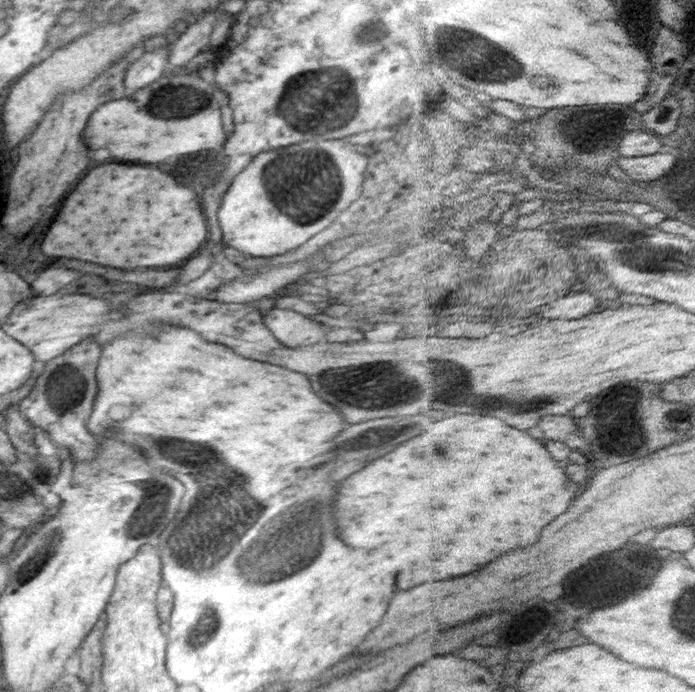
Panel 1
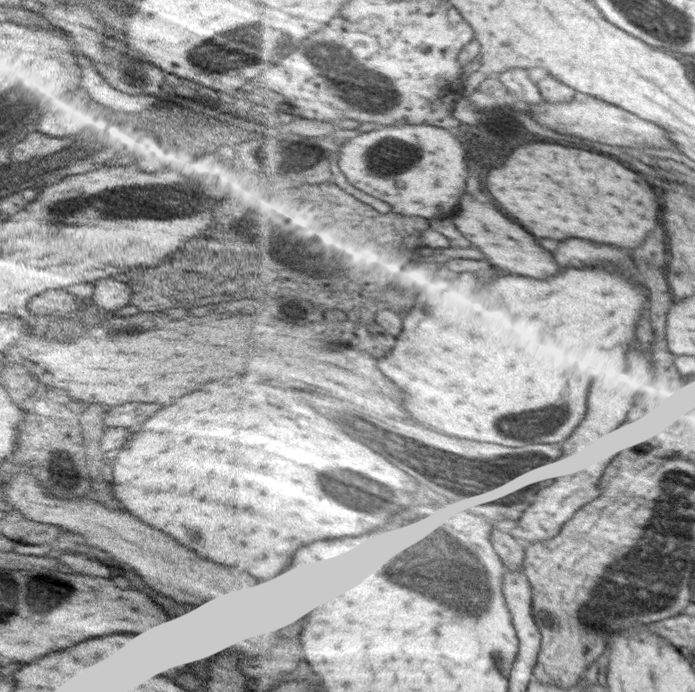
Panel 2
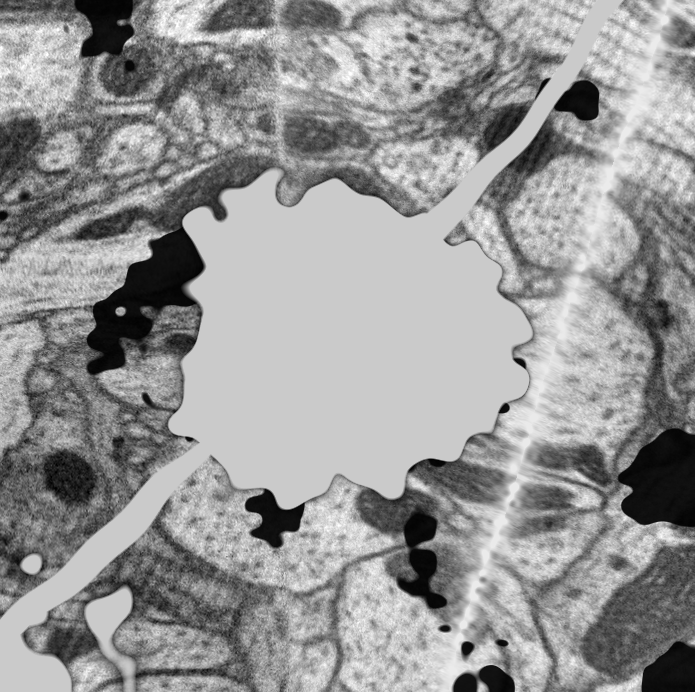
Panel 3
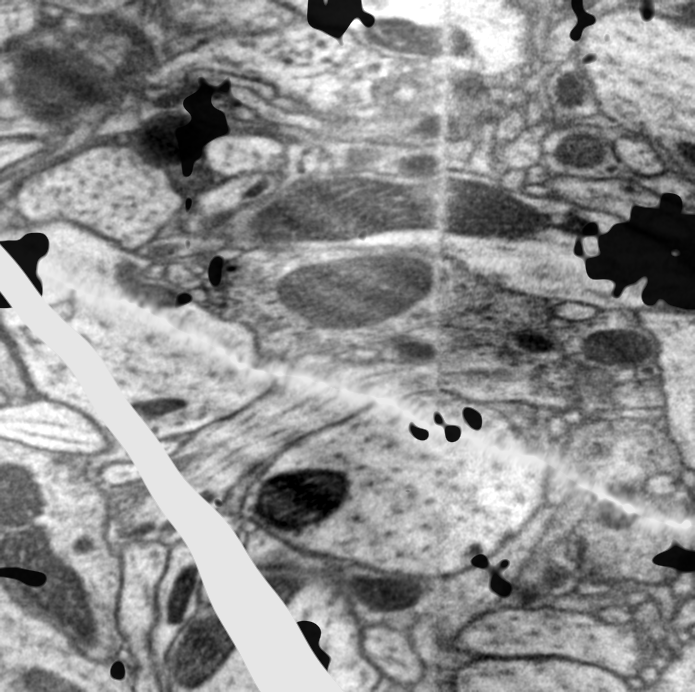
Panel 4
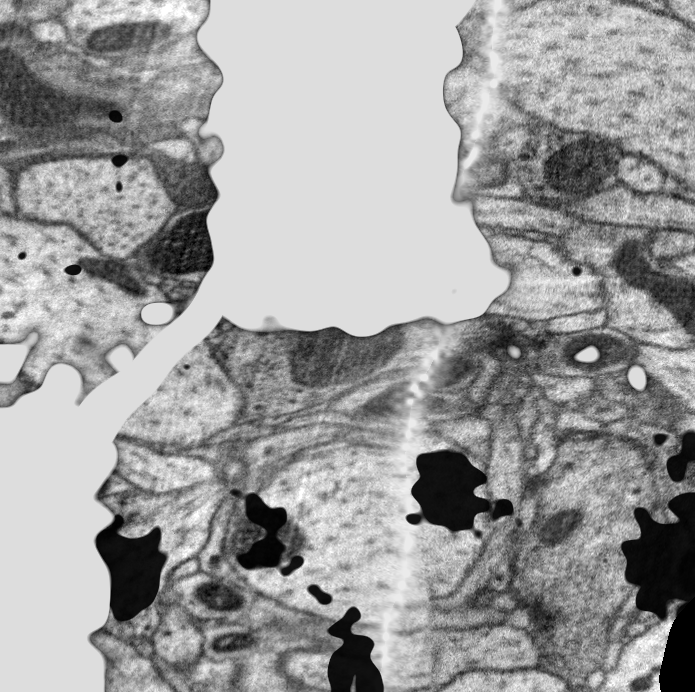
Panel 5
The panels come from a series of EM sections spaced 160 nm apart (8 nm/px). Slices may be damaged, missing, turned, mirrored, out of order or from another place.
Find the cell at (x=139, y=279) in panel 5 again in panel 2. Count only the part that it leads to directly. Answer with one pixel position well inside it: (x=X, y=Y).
(x=513, y=358)

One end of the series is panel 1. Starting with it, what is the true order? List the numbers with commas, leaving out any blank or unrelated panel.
1, 2, 3, 4, 5

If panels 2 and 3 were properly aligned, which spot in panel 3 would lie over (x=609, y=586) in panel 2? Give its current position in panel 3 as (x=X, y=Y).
(x=632, y=614)

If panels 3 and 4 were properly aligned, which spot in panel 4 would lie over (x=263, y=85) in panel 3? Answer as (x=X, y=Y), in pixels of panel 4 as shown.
(x=457, y=119)

